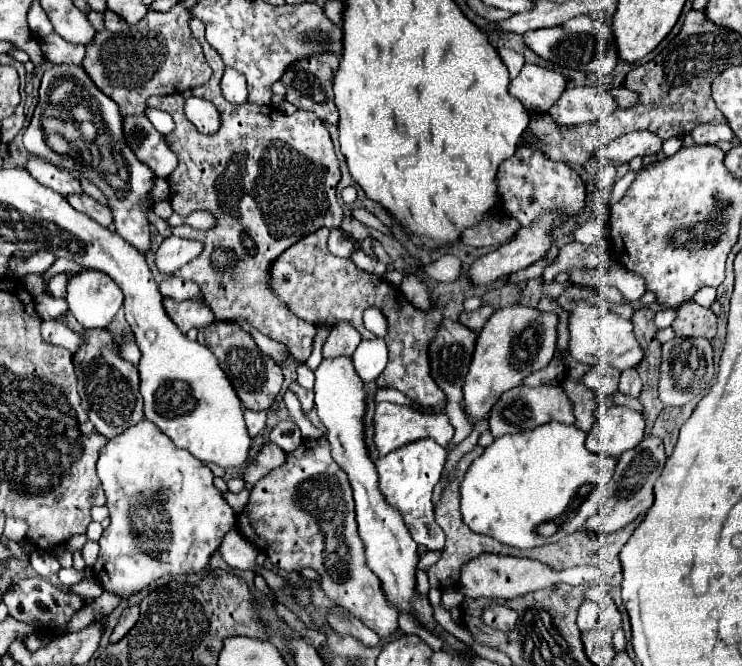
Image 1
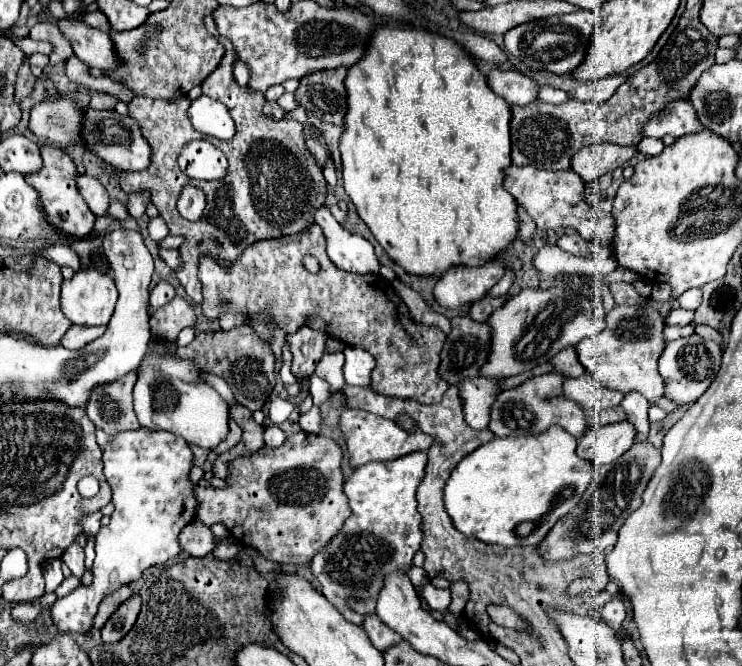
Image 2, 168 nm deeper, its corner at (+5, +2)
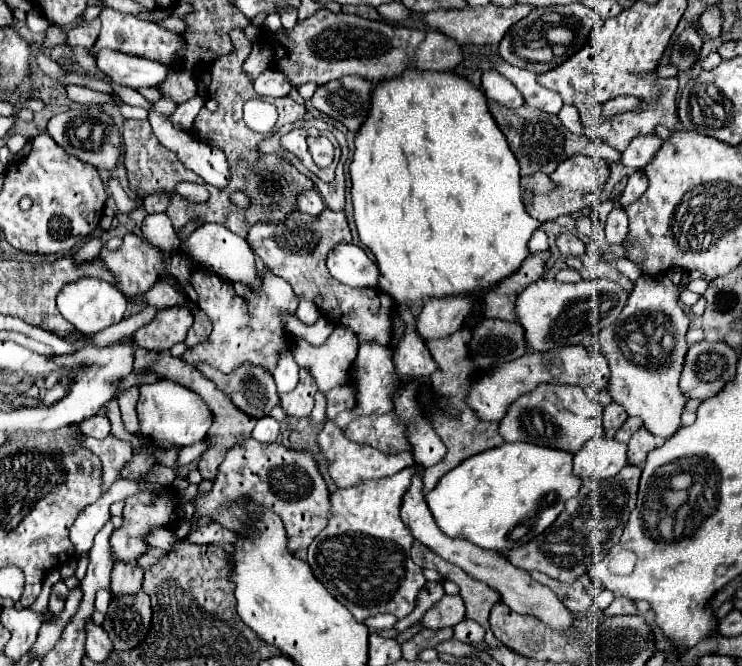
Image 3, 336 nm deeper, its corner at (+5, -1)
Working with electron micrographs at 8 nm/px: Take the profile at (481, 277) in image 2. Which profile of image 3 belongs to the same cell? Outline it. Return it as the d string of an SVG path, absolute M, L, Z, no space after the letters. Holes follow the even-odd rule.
M429 298L415 322L415 330L423 340L451 336L461 328L471 310L471 298Z

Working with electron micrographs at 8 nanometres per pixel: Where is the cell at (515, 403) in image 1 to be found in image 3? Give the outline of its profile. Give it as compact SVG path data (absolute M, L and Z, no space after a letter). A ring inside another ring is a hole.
M537 386L533 394L525 394L509 406L499 432L507 442L529 442L577 454L587 440L603 436L603 406L589 400L577 386Z

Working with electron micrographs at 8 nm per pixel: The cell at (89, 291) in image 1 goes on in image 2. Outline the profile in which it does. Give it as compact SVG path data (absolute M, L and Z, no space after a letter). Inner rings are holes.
M81 269L61 283L61 311L75 325L107 325L117 303L117 287L113 277L97 269Z

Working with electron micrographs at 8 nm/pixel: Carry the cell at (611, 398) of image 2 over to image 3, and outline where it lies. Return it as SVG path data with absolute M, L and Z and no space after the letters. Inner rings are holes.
M611 402L609 406L605 406L605 412L603 412L605 436L607 436L607 438L613 438L613 436L615 436L615 432L625 424L625 420L627 420L627 418L629 418L629 416L627 416L627 412L625 412L619 404Z

